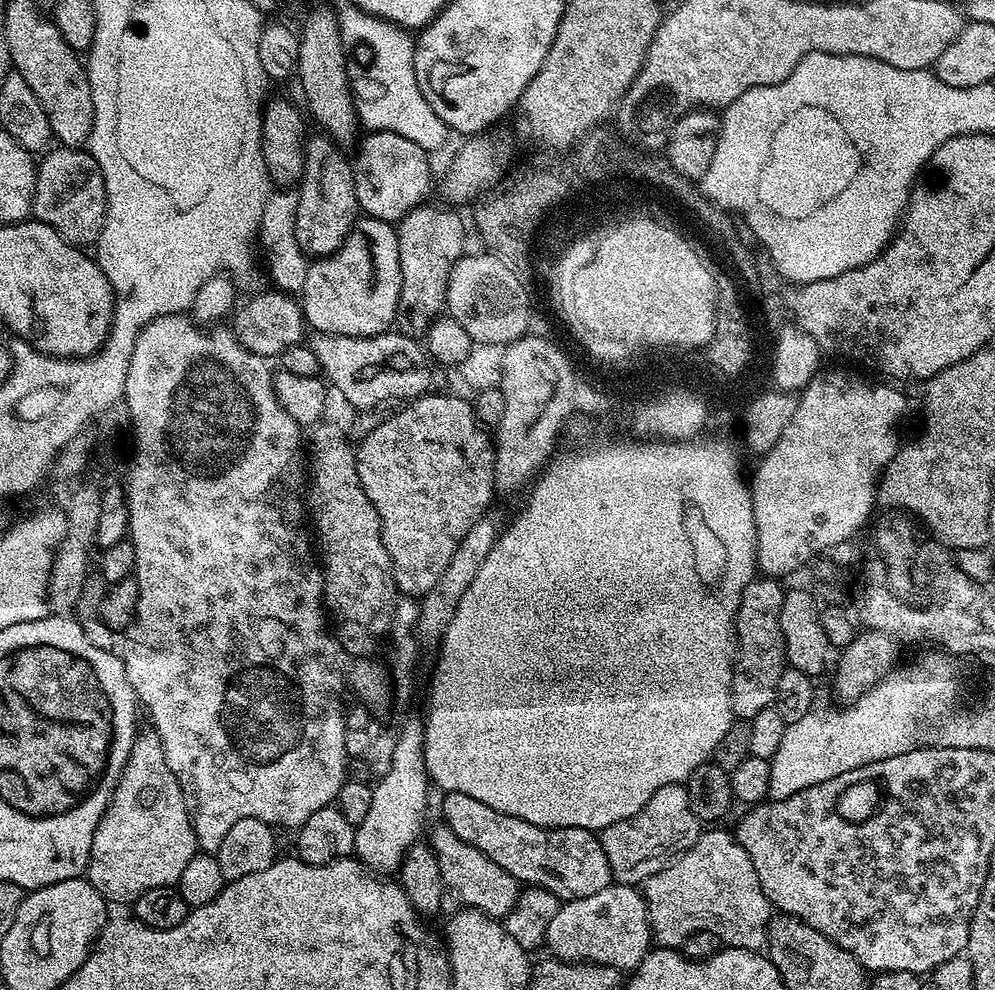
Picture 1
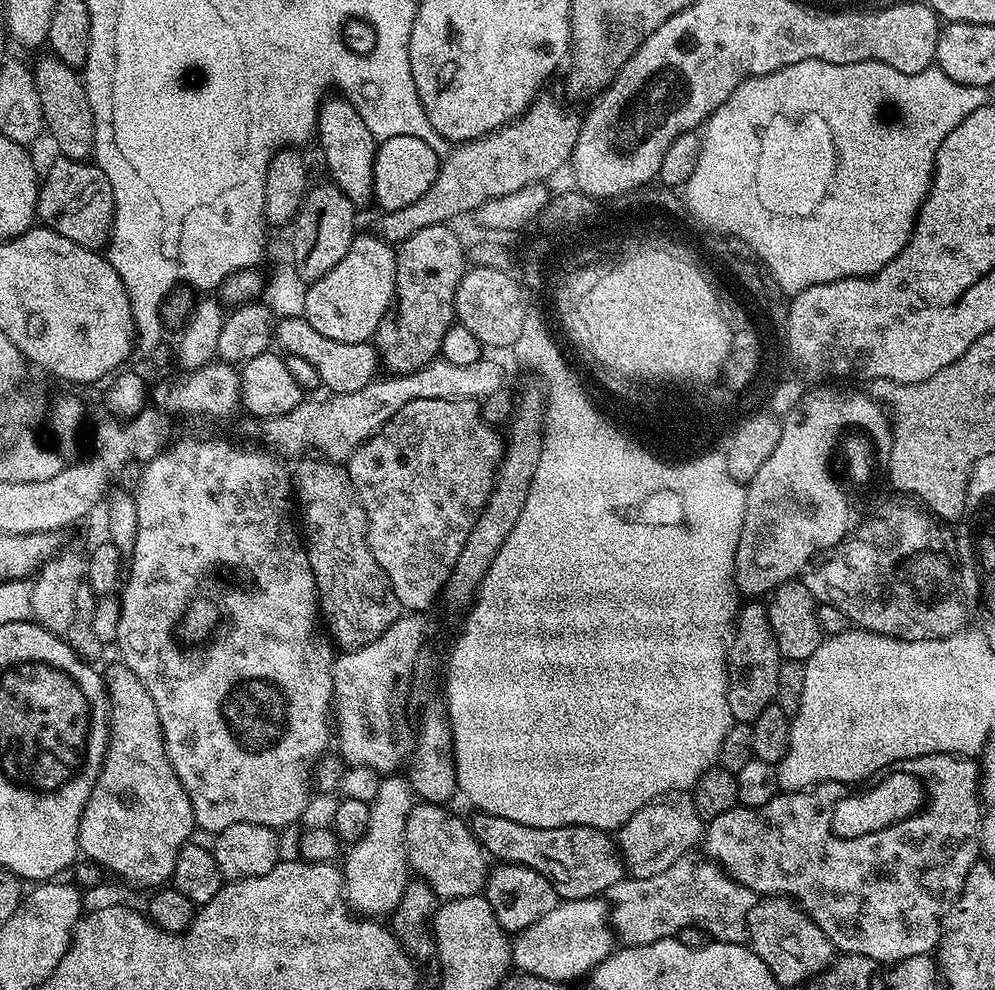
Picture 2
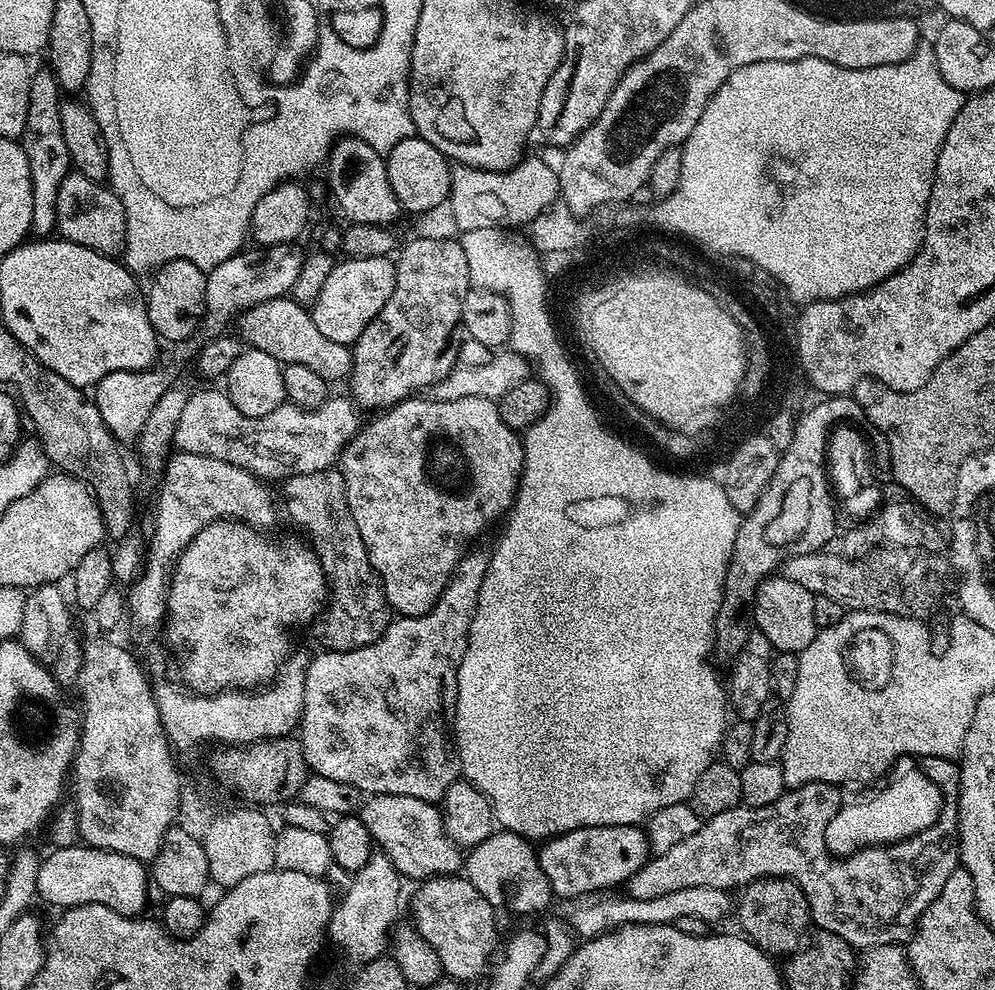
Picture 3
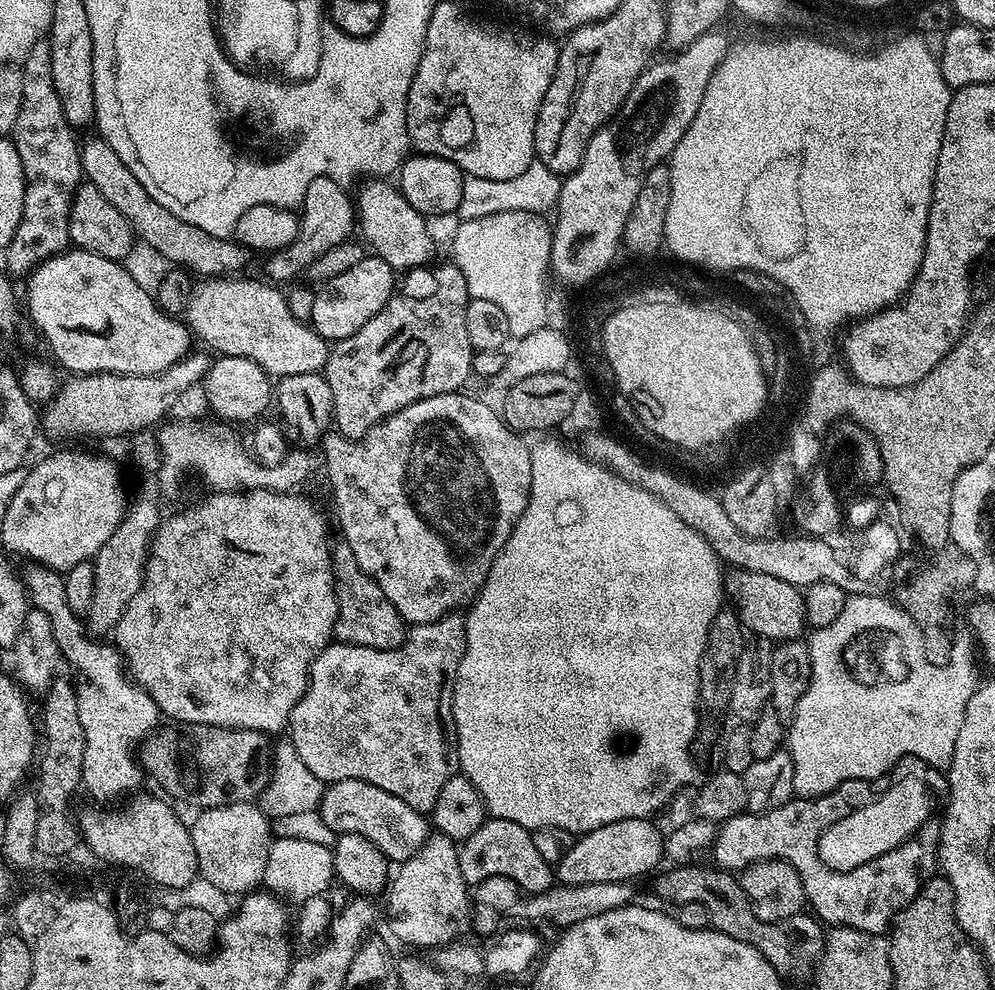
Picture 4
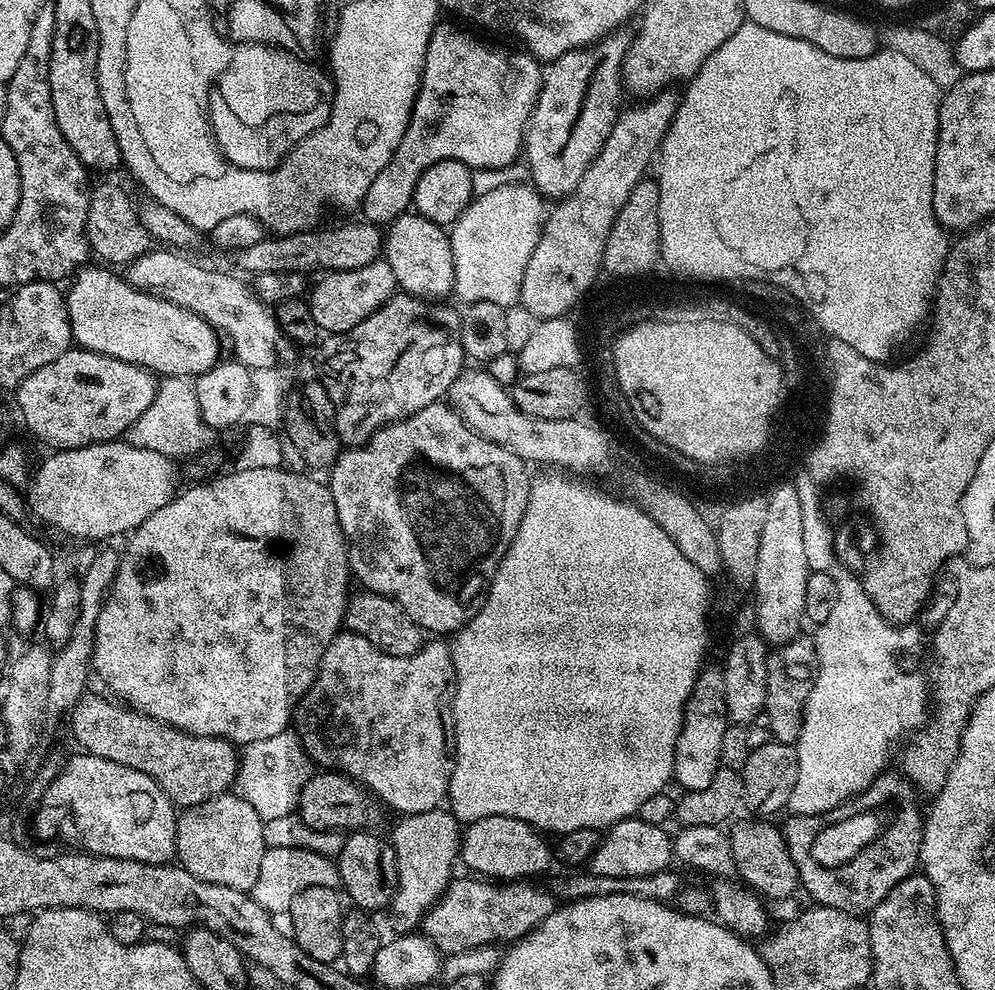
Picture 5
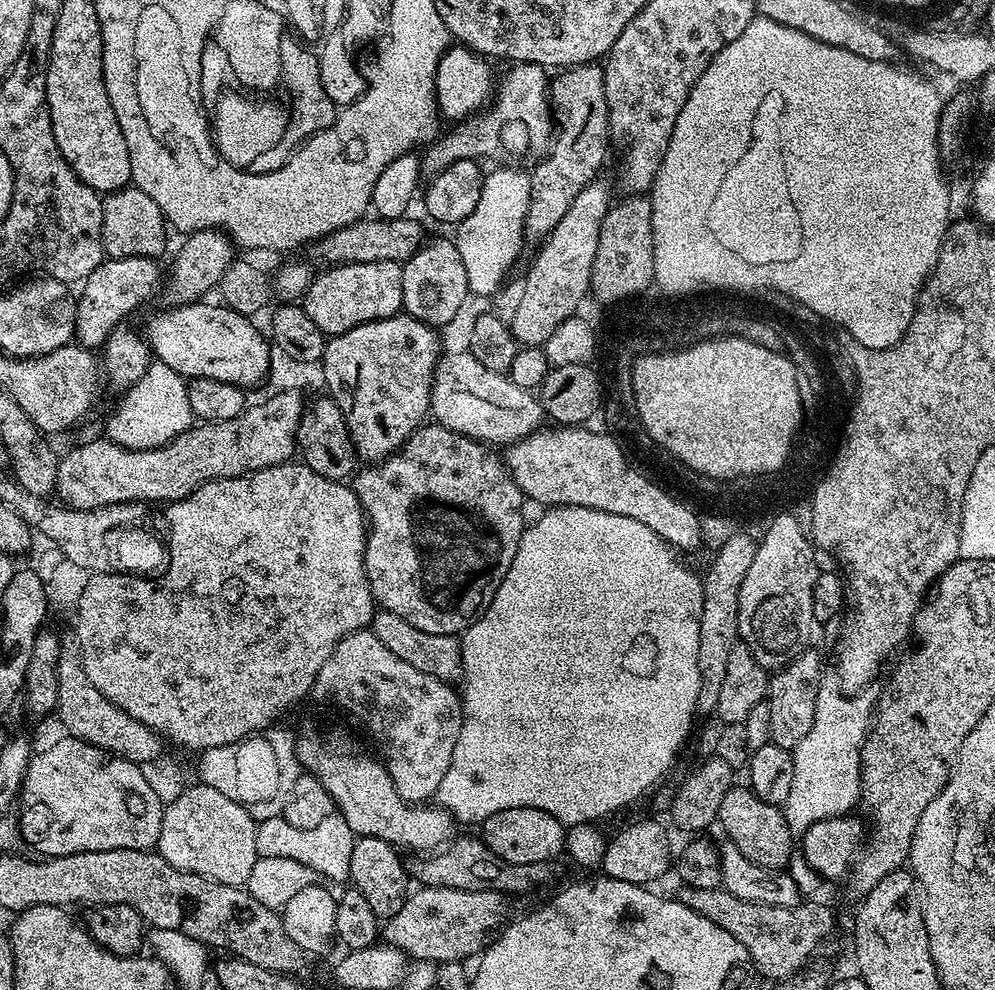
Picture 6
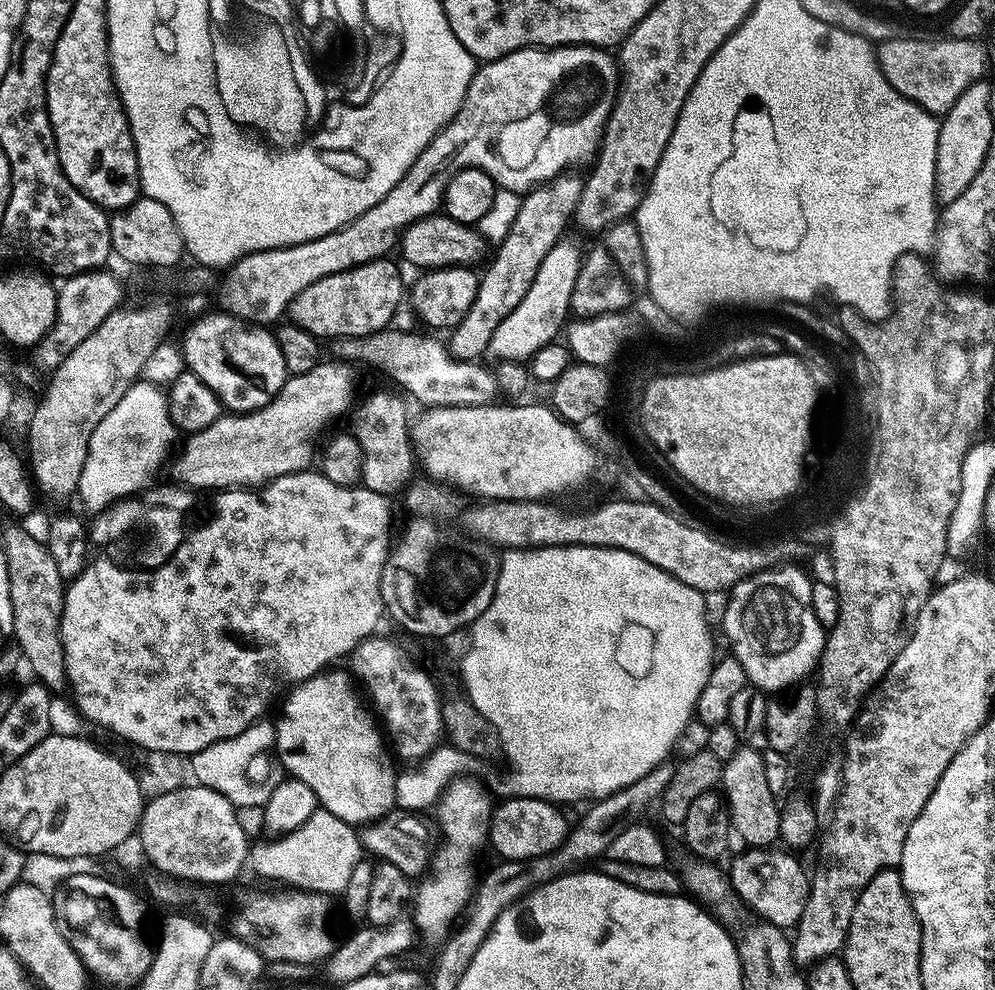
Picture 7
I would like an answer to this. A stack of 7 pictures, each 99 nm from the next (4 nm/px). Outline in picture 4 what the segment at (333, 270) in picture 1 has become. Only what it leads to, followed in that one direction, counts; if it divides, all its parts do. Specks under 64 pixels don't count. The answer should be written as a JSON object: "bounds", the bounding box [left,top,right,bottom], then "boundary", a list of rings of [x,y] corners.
{"bounds":[310,255,397,342],"boundary":[[[365,255],[358,266],[338,274],[338,278],[325,280],[316,292],[314,314],[310,321],[312,329],[329,342],[350,338],[350,334],[362,330],[362,326],[366,326],[366,322],[370,322],[370,318],[374,318],[374,314],[386,306],[397,284],[397,273],[381,256]]]}

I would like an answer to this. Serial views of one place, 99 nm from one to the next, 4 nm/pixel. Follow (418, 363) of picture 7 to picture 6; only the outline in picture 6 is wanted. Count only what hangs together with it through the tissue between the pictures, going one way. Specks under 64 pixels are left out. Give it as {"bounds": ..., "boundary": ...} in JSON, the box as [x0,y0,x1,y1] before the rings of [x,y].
{"bounds":[430,350,537,446],"boundary":[[[467,350],[441,355],[432,378],[430,412],[435,423],[443,428],[461,432],[488,446],[511,446],[537,431],[537,397],[529,389],[514,386],[507,374],[486,370],[486,366]]]}

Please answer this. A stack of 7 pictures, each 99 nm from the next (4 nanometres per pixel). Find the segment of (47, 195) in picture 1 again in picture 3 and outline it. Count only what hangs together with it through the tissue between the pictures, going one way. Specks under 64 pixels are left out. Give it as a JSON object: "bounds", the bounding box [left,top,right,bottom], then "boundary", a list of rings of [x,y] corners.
{"bounds":[56,170,126,257],"boundary":[[[69,170],[58,186],[56,226],[63,239],[86,246],[103,256],[119,257],[124,251],[126,214],[122,202],[107,183],[86,178],[86,174]]]}

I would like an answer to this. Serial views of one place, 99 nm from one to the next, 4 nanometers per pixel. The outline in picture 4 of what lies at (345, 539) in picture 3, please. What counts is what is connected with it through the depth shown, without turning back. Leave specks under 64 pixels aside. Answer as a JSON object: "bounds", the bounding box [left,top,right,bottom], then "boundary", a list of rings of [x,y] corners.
{"bounds":[332,542,406,650],"boundary":[[[343,542],[333,543],[332,573],[334,574],[334,590],[338,598],[338,618],[334,622],[333,637],[339,643],[366,646],[374,650],[390,650],[404,643],[406,621],[398,614],[398,610],[382,594],[378,582],[358,566],[358,558],[354,558],[354,550]]]}

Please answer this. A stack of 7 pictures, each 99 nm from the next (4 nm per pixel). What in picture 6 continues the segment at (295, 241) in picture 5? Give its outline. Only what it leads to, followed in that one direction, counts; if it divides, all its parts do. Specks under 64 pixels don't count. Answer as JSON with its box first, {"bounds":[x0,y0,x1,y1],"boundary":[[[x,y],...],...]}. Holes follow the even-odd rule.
{"bounds":[307,218,426,264],"boundary":[[[361,218],[355,224],[332,232],[328,236],[319,237],[307,249],[309,261],[328,260],[324,262],[339,262],[342,264],[362,264],[389,260],[395,264],[408,260],[425,243],[426,237],[416,220],[401,218],[399,220],[381,220],[379,218]],[[312,259],[312,260],[311,260]]]}

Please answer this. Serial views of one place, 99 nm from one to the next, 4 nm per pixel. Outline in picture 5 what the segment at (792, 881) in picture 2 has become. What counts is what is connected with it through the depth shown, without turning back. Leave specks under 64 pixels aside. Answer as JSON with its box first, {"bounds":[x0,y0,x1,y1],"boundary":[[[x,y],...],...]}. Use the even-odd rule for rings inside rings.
{"bounds":[422,770,925,954],"boundary":[[[885,770],[880,773],[874,783],[855,799],[850,799],[844,804],[836,807],[835,815],[853,816],[859,812],[869,810],[880,810],[883,804],[888,804],[891,800],[896,800],[904,792],[904,797],[900,800],[900,809],[896,812],[896,817],[892,820],[892,825],[887,825],[886,830],[881,831],[876,837],[876,841],[870,846],[869,854],[855,856],[851,862],[844,864],[841,868],[827,868],[818,862],[810,854],[810,846],[814,838],[828,824],[832,823],[834,816],[831,812],[824,812],[820,816],[794,816],[789,815],[788,821],[782,824],[784,841],[788,844],[790,854],[794,858],[794,866],[800,875],[800,882],[803,891],[808,891],[813,896],[817,905],[842,910],[851,916],[863,917],[870,914],[902,882],[907,876],[913,875],[917,871],[920,863],[920,847],[922,846],[922,834],[924,833],[925,813],[920,812],[920,800],[915,788],[909,786],[907,776],[896,770]],[[460,878],[453,879],[449,884],[448,889],[440,895],[440,899],[436,901],[435,906],[424,916],[424,923],[422,925],[423,935],[440,950],[441,953],[447,954],[447,952],[468,952],[471,948],[484,948],[487,944],[496,944],[499,940],[508,940],[507,942],[515,942],[522,939],[522,937],[528,932],[533,932],[538,925],[546,918],[550,918],[550,914],[555,912],[558,907],[558,901],[555,896],[547,887],[535,888],[535,883],[532,882],[489,882],[484,878],[468,878],[472,880],[460,880]]]}

